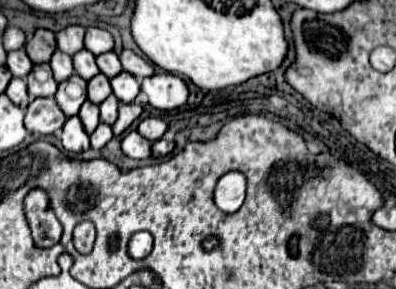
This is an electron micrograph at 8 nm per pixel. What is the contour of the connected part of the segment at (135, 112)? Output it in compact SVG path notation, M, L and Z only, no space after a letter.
M131 102L131 104L121 104L121 106L119 106L119 118L117 118L117 122L113 124L113 134L115 134L115 136L123 134L123 132L141 116L141 112L143 112L141 104L135 104L135 102Z

